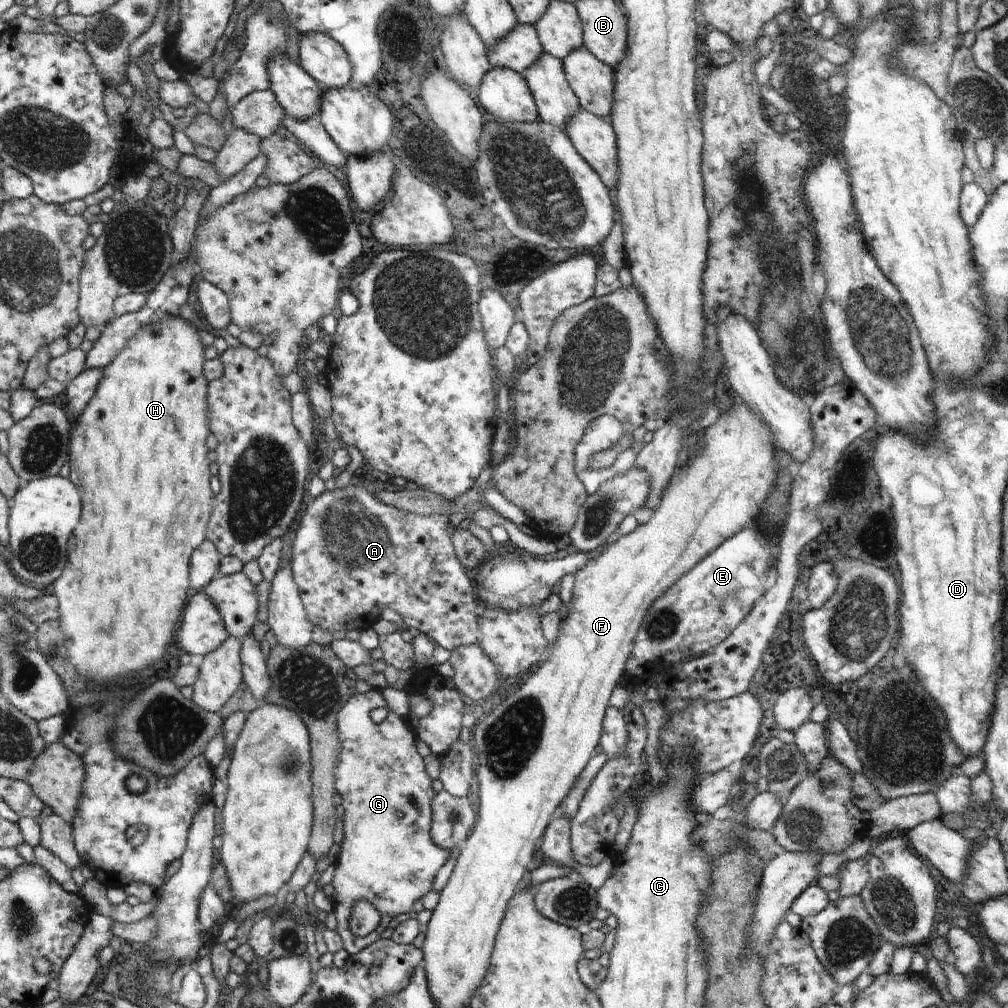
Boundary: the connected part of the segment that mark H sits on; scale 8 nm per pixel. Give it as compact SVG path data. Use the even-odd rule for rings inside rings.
M188 313L168 315L158 322L140 327L134 336L127 340L126 346L118 352L102 371L102 376L97 382L94 396L91 396L87 408L82 411L78 424L74 426L70 435L68 464L70 475L68 479L80 490L82 496L82 518L75 526L67 544L67 563L62 576L53 582L53 592L58 598L60 606L60 622L66 636L66 648L70 662L76 664L78 672L84 676L90 676L92 680L100 684L108 684L110 680L116 680L118 676L126 676L132 672L138 672L156 660L160 660L166 653L168 644L174 643L182 611L188 598L190 598L191 584L189 577L190 557L192 553L206 538L207 526L213 509L214 493L210 489L211 463L208 459L208 446L206 438L210 436L209 427L209 382L203 371L204 350L206 346L200 339L200 327L193 326L187 321Z

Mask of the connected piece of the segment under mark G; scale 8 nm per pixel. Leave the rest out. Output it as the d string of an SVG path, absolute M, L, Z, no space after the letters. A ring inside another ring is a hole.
M371 689L362 694L355 692L337 714L341 751L335 772L335 789L337 796L343 800L345 813L344 838L331 880L334 887L331 905L336 914L337 931L342 937L343 948L350 955L362 952L362 949L380 940L383 930L393 924L394 916L410 912L415 900L433 890L434 877L450 857L450 850L439 848L430 839L431 802L435 792L426 773L424 759L416 749L418 738L414 729L408 728L407 718L392 711L388 711L386 718L378 724L370 719L372 710L386 706L381 689ZM360 899L369 900L381 914L381 923L376 932L365 937L357 937L349 932L348 919L354 901Z

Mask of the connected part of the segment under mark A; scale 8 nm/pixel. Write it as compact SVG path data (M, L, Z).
M360 478L361 481L346 488L325 491L319 497L310 500L302 519L296 521L296 538L292 544L292 556L288 562L292 565L293 575L299 588L300 598L307 612L307 619L311 622L313 630L326 628L335 632L336 630L368 630L381 619L382 611L390 608L402 616L402 620L408 626L414 626L425 634L436 646L447 648L451 652L459 646L478 643L481 639L480 618L484 608L480 606L477 598L477 588L474 584L472 573L462 566L458 560L452 542L452 531L454 527L449 523L449 515L417 515L394 507L389 507L380 502L374 495L374 487Z

